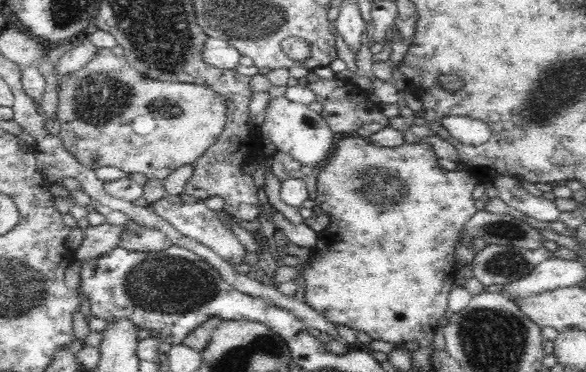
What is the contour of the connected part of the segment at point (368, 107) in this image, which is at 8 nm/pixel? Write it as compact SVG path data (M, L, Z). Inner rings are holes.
M309 71L308 76L300 78L298 83L316 94L316 102L324 107L324 110L319 114L326 120L332 133L336 134L337 137L352 133L358 130L360 126L372 122L378 122L383 128L388 127L389 120L384 116L380 104L372 103L367 97L368 93L356 86L351 80L336 77L332 80L324 80L324 78Z

